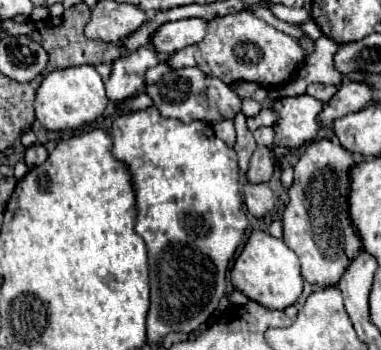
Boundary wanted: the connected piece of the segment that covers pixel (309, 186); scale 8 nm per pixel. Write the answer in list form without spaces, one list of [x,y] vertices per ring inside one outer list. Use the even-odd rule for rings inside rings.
[[[325,137],[311,141],[293,167],[295,179],[289,187],[289,203],[283,211],[283,241],[297,253],[303,279],[319,287],[337,285],[339,277],[361,249],[361,237],[349,217],[353,165],[353,155]]]

